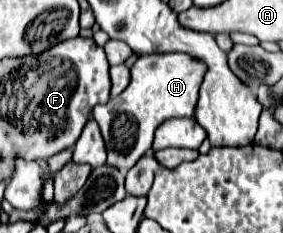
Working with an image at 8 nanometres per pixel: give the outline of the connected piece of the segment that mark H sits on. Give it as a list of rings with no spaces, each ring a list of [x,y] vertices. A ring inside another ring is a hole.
[[[186,54],[138,56],[136,64],[130,68],[132,80],[128,88],[108,104],[94,108],[94,120],[98,122],[106,142],[106,164],[128,172],[152,148],[154,130],[164,120],[190,118],[198,102],[198,88],[204,72],[204,64]]]

